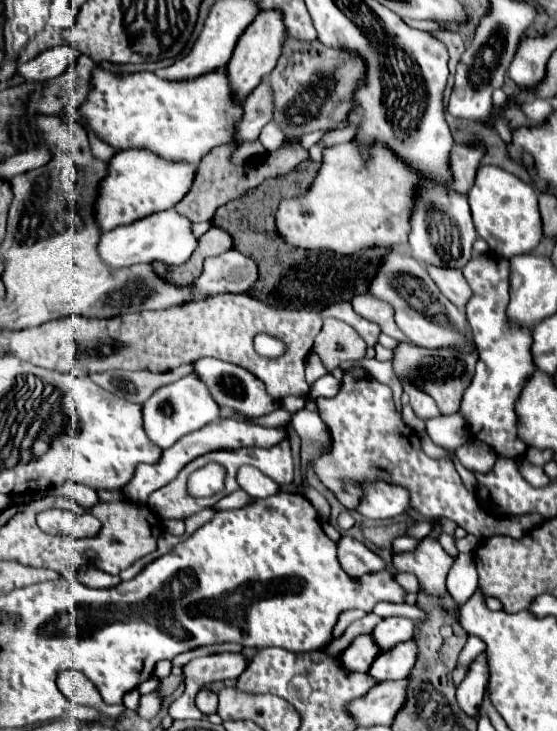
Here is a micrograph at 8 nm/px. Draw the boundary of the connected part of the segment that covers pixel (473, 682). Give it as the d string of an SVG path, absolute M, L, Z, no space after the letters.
M481 653L471 661L463 683L457 687L457 701L467 715L477 715L487 683L489 683L487 655Z

